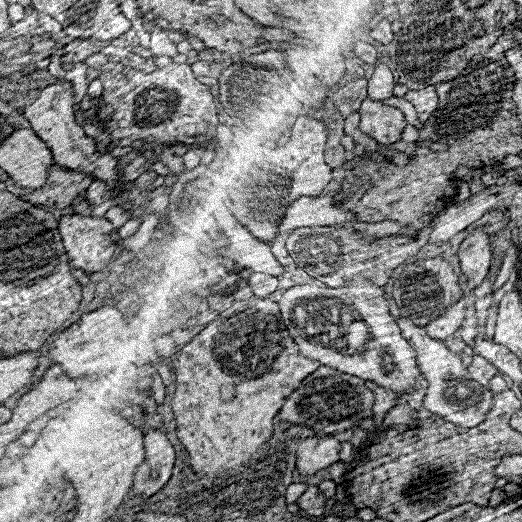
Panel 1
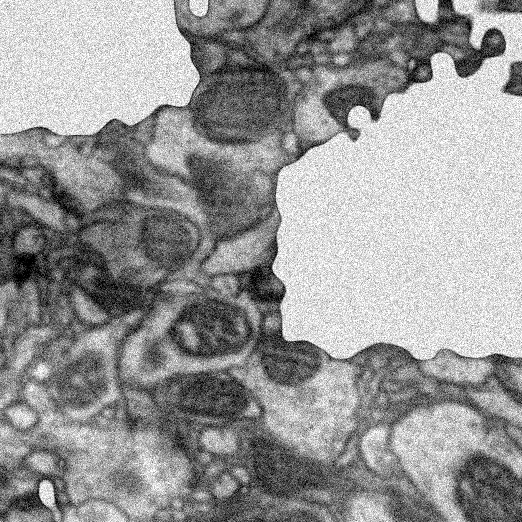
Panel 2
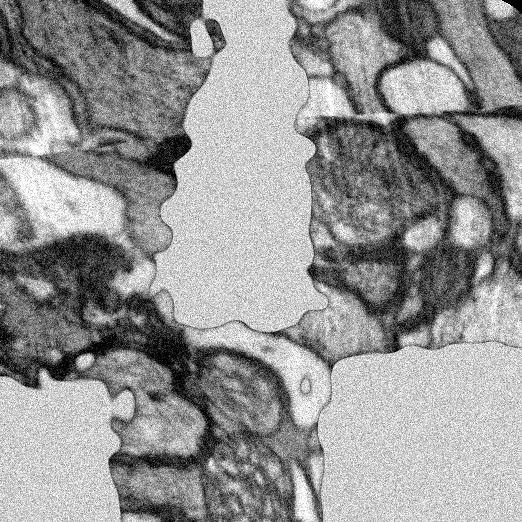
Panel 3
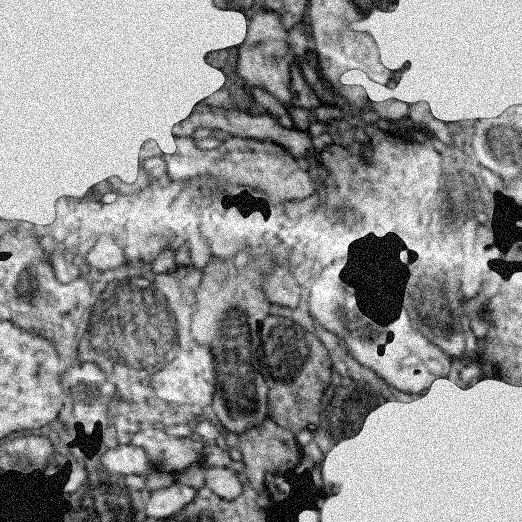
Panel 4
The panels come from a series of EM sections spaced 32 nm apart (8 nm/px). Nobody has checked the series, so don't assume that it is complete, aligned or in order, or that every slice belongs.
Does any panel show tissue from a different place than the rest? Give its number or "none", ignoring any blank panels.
3

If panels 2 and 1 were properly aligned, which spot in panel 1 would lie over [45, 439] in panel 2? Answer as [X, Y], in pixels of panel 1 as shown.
[507, 443]

